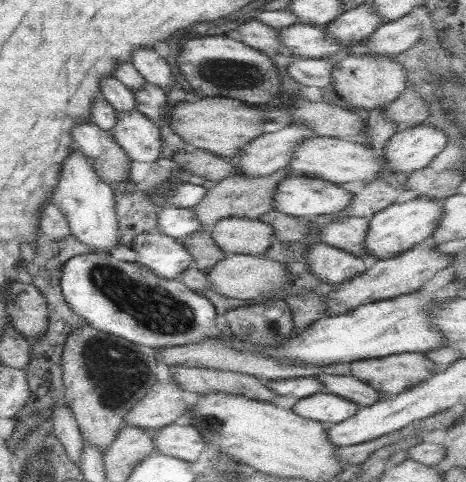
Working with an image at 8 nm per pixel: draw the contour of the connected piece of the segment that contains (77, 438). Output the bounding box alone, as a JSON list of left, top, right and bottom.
[51,403,83,466]

